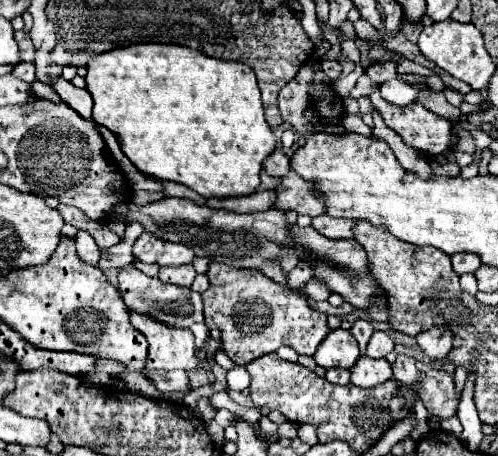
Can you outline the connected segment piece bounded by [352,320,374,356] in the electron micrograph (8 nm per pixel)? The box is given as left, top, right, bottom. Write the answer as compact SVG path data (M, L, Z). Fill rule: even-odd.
M356 320L356 322L354 322L354 326L352 326L352 334L354 334L354 338L358 340L360 356L366 354L366 344L368 344L372 332L374 332L374 328L372 328L370 322L366 322L366 320Z

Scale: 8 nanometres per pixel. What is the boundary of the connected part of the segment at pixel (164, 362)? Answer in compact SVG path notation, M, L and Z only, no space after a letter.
M130 312L130 322L148 340L146 368L156 368L156 370L200 368L192 332L180 328L164 328L164 324L156 324L156 320L148 320L148 316L136 316L134 312Z

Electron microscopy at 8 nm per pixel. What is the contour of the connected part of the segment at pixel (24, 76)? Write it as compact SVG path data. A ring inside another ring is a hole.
M24 62L24 64L18 64L16 68L14 68L14 76L16 78L20 78L20 80L26 80L26 82L32 82L34 80L34 72L36 72L36 66L34 66L34 62Z

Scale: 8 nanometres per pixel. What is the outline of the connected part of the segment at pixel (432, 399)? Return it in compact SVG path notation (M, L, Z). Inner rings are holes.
M399 354L392 372L397 381L416 390L430 416L450 418L456 414L460 392L456 390L454 376L446 370Z

